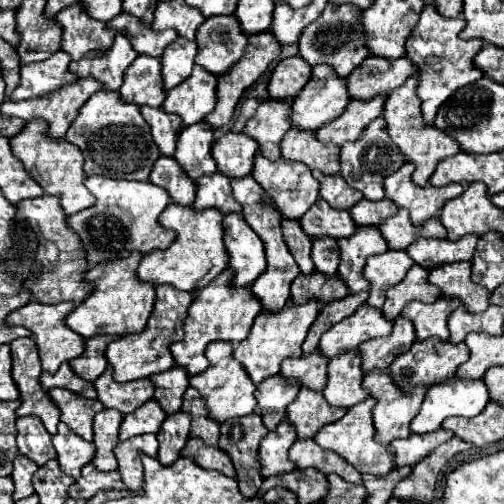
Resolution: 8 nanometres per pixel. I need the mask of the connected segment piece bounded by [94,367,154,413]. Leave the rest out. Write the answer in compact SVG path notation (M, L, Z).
M110 367L94 381L94 387L104 407L118 409L120 413L134 413L140 405L154 397L154 383L150 379L118 383L114 381Z

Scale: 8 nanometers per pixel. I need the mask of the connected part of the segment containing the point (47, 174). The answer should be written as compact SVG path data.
M30 121L30 125L22 129L22 133L12 137L10 145L14 155L24 163L26 171L32 175L32 179L36 179L36 183L42 185L42 189L48 195L60 195L66 215L74 215L96 203L92 193L84 187L86 173L84 173L84 157L80 149L76 145L66 143L64 139L54 141L54 137L46 137L46 125L42 125L42 121Z

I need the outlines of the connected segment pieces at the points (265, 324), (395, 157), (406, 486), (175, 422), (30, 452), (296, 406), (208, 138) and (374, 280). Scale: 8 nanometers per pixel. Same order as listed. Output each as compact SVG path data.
M308 299L302 305L286 303L280 311L268 311L268 309L260 311L260 315L256 317L256 321L252 325L250 335L234 347L234 357L244 365L244 369L248 371L248 375L254 383L260 383L266 377L276 375L280 369L280 363L286 357L300 357L302 355L300 347L306 339L310 325L318 317L320 307L322 305L318 299Z
M378 117L366 127L366 133L362 133L358 141L348 141L346 145L342 145L340 163L342 163L340 175L346 179L350 187L362 191L364 197L370 201L380 201L384 199L384 185L382 185L384 177L398 171L406 163L406 159L402 157L402 153L398 153L398 147L390 143L384 117Z
M452 437L446 445L440 445L438 449L434 449L434 453L430 453L428 457L424 457L418 465L414 465L412 473L396 485L394 495L396 497L404 497L404 499L412 499L412 501L420 501L426 503L426 487L434 489L436 477L438 477L442 468L450 461L456 453L468 450L471 444L464 442L458 437Z
M174 413L174 417L166 417L158 431L158 441L160 441L160 451L158 459L162 465L172 465L178 457L180 451L184 449L190 433L190 417L186 413Z
M32 415L20 417L16 421L16 427L18 427L18 449L22 455L36 461L40 467L46 461L56 459L50 433L44 429L40 417L32 417Z
M300 389L298 397L288 405L288 419L290 423L296 427L298 431L298 437L300 439L310 439L314 437L324 425L332 423L332 421L338 421L346 415L346 409L330 409L330 405L326 405L322 393L314 393L312 389Z
M206 121L182 129L174 159L186 169L186 173L192 179L212 175L216 171L214 157L210 157L212 141L214 141L214 129Z
M388 249L386 253L368 257L364 267L364 277L370 281L368 305L382 307L386 301L386 291L390 285L396 285L404 279L406 271L412 267L412 259L406 251Z

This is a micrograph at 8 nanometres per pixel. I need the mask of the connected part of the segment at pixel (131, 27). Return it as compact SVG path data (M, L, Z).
M120 13L118 17L114 17L112 27L118 33L128 35L134 49L140 55L152 55L152 57L160 57L164 53L166 45L170 45L170 41L174 41L178 37L178 33L174 33L174 29L154 33L154 29L150 25L146 25L144 21L138 21L136 17L128 17L126 13Z

